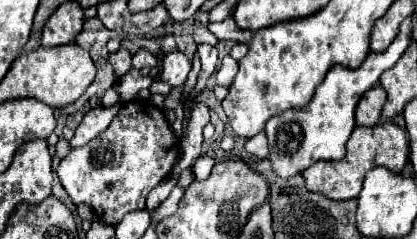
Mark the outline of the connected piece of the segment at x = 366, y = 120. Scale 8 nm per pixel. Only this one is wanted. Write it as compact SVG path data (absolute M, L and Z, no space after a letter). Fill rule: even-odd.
M375 84L371 90L367 90L355 110L357 126L375 126L381 120L381 110L383 110L385 102L387 102L387 94L379 84Z

